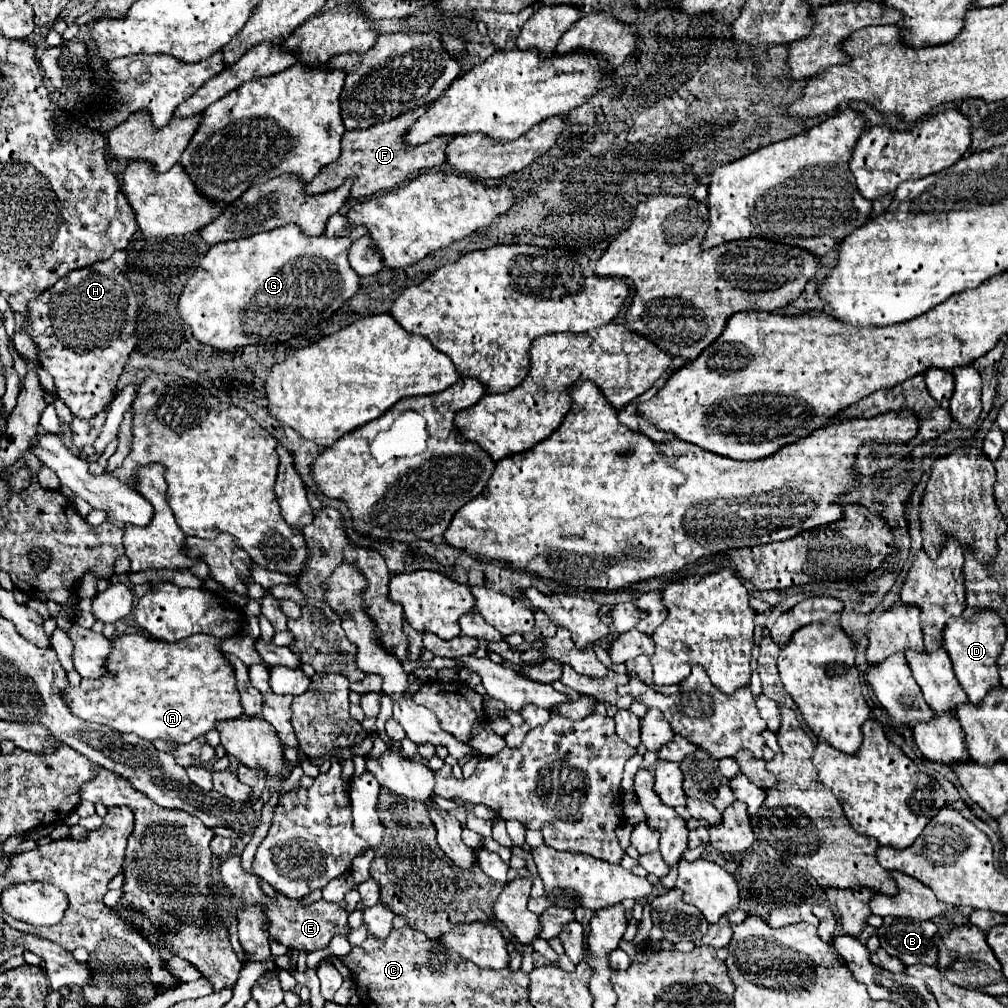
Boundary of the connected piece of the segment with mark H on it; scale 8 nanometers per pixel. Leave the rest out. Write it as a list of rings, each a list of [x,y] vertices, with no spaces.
[[[121,250],[87,268],[69,272],[49,290],[39,294],[39,298],[29,302],[27,334],[37,346],[41,368],[53,376],[57,394],[69,406],[73,416],[89,420],[111,404],[125,362],[137,344],[137,314],[141,306],[143,288],[127,278],[127,250]]]

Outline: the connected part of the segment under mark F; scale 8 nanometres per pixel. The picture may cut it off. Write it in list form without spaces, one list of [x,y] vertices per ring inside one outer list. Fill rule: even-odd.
[[[421,106],[419,110],[409,110],[401,114],[399,118],[393,118],[391,122],[381,122],[375,124],[367,130],[349,130],[343,134],[341,140],[341,156],[337,162],[327,164],[309,184],[307,192],[311,194],[323,194],[329,190],[339,188],[347,178],[355,176],[355,182],[365,182],[367,184],[367,196],[373,196],[377,192],[391,190],[395,186],[401,186],[409,178],[413,178],[417,172],[429,170],[429,168],[439,168],[445,164],[445,148],[453,136],[437,136],[425,144],[419,146],[409,146],[405,144],[405,134],[409,132],[411,124],[425,114],[427,106]]]

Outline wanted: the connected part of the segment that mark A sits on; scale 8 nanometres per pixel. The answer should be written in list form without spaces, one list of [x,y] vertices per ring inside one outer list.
[[[123,634],[111,642],[111,652],[105,660],[105,674],[97,680],[81,680],[79,686],[67,686],[63,690],[63,700],[69,710],[87,722],[97,722],[119,730],[123,734],[131,732],[143,740],[167,740],[175,744],[187,744],[207,730],[215,728],[215,722],[237,718],[243,714],[241,698],[235,688],[233,668],[219,650],[221,638],[207,638],[205,634],[195,634],[183,642],[157,642],[147,640],[143,634]]]

